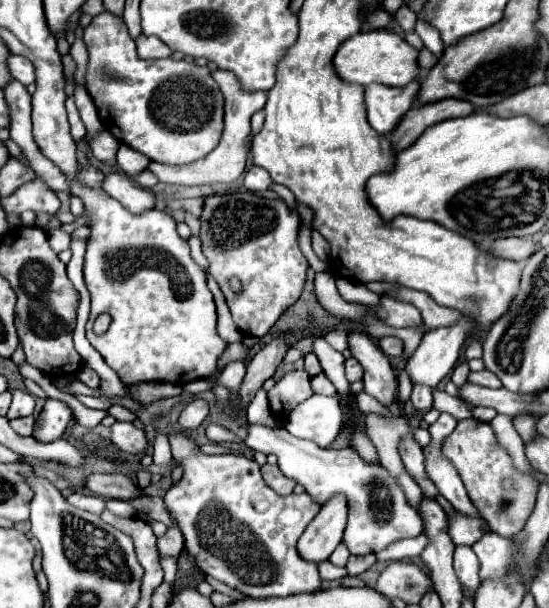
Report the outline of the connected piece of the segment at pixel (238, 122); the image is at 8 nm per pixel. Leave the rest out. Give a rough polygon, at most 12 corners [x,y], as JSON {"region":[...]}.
{"region":[[213,71],[225,99],[225,131],[201,161],[151,163],[161,183],[233,183],[247,163],[251,115],[265,91],[245,93],[235,75]]}

